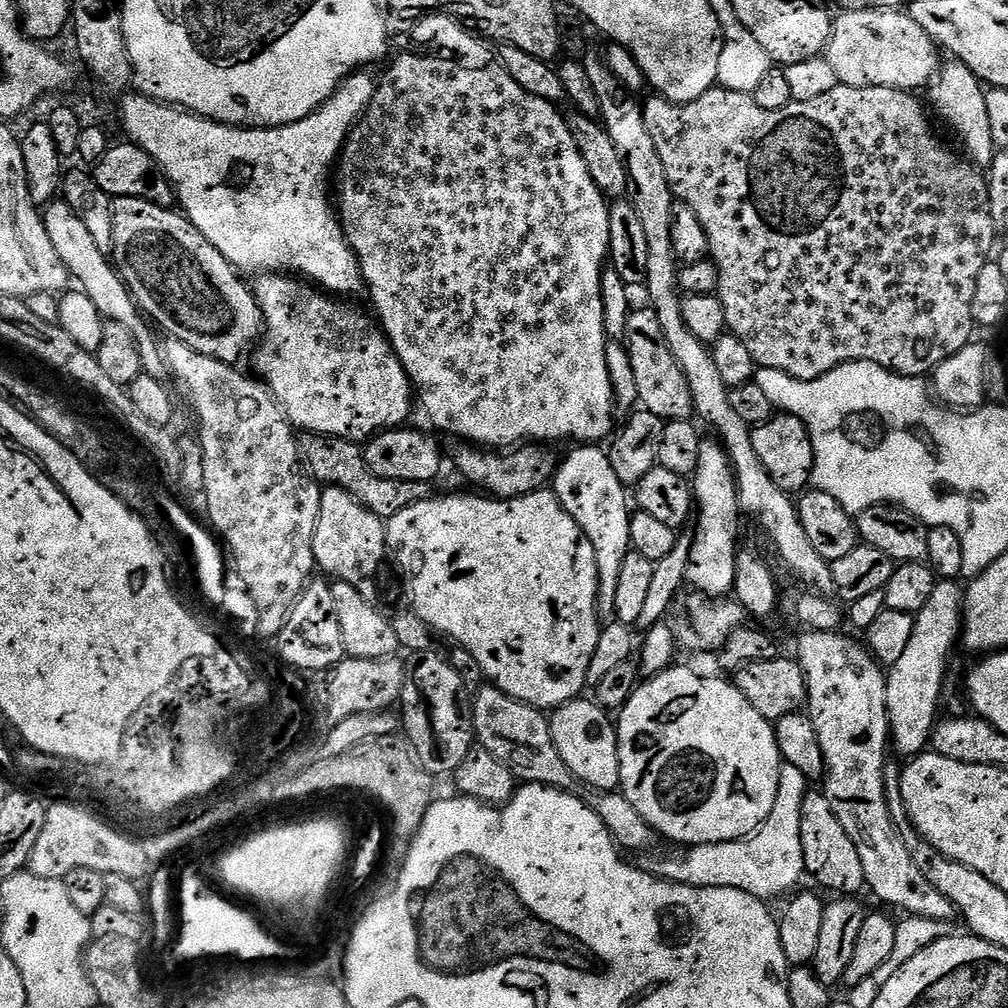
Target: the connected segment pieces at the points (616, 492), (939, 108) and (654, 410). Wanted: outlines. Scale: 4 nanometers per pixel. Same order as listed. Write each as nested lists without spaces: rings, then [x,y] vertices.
[[[588,442],[573,448],[576,449],[565,460],[563,457],[559,461],[550,488],[574,522],[578,522],[586,538],[590,538],[590,546],[594,546],[594,558],[598,562],[596,610],[601,617],[608,618],[614,613],[614,594],[618,591],[622,561],[632,547],[630,522],[634,508],[630,503],[629,489],[618,478],[618,474],[614,474],[614,466],[610,466],[610,458],[603,447]]]
[[[951,63],[943,65],[930,85],[932,104],[936,107],[937,114],[960,135],[960,140],[964,143],[965,148],[963,151],[967,153],[972,163],[977,166],[988,166],[998,149],[990,130],[990,114],[986,114],[985,85],[965,64]]]
[[[650,306],[643,307],[633,307],[626,322],[626,347],[630,354],[630,366],[634,366],[639,407],[665,422],[692,420],[694,409],[690,382],[686,382],[686,374],[682,374],[682,366],[678,366],[678,358],[670,354],[670,346],[666,346],[666,342],[661,338],[662,325],[658,322],[658,314]]]

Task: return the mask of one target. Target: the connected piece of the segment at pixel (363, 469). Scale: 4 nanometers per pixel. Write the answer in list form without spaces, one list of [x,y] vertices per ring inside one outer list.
[[[315,434],[309,435],[307,439],[308,441],[303,441],[302,452],[306,457],[307,467],[317,481],[324,486],[346,490],[362,506],[366,506],[366,510],[370,510],[385,522],[391,520],[394,514],[406,510],[406,506],[414,506],[433,495],[432,484],[394,482],[390,478],[378,478],[378,474],[370,470],[363,447],[357,441]]]

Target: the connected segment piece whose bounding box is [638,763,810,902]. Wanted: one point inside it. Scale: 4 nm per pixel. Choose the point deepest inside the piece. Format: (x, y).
(769, 862)

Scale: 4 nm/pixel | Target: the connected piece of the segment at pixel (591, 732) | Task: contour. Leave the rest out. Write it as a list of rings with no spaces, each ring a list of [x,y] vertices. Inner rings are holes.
[[[577,698],[566,702],[551,713],[552,737],[562,762],[570,766],[581,784],[598,792],[615,792],[620,787],[620,759],[618,738],[613,717],[603,710],[595,699]]]

